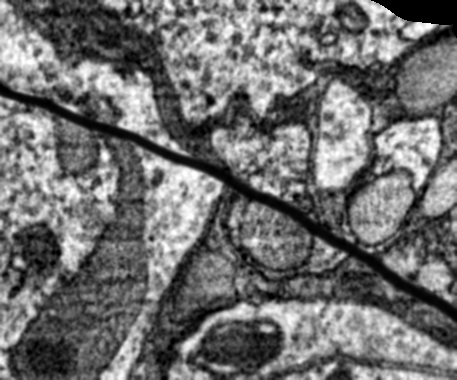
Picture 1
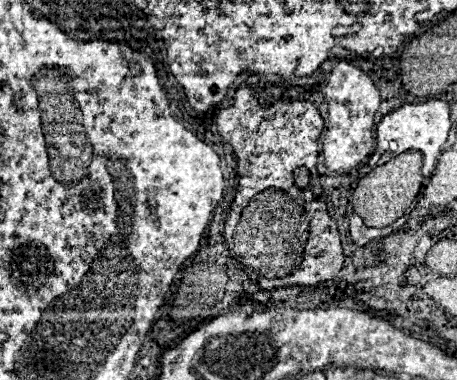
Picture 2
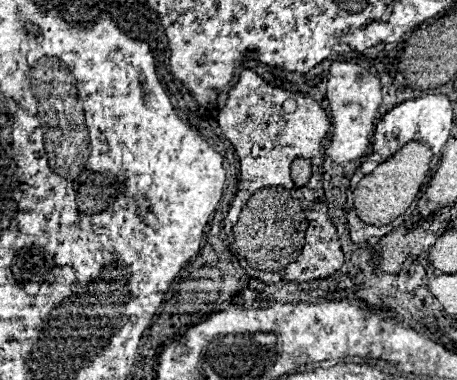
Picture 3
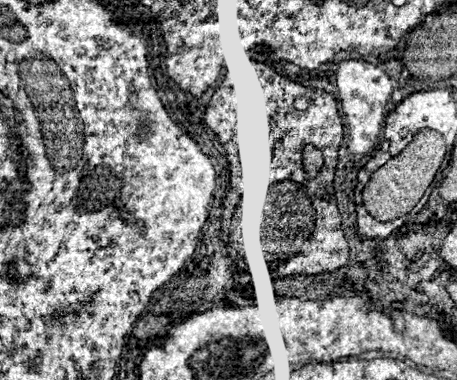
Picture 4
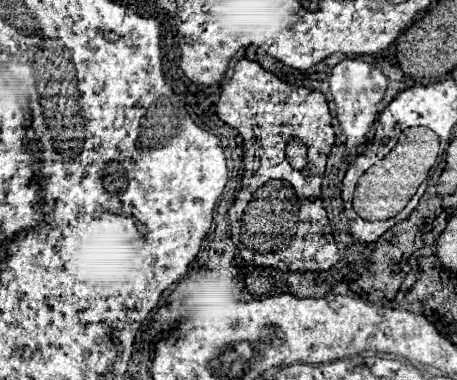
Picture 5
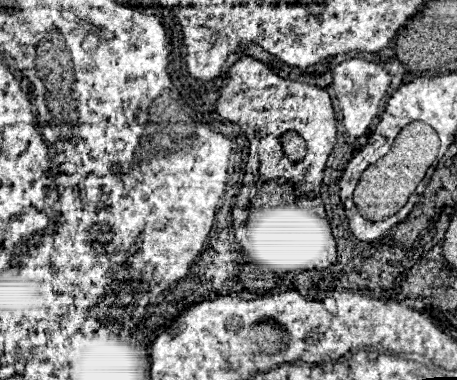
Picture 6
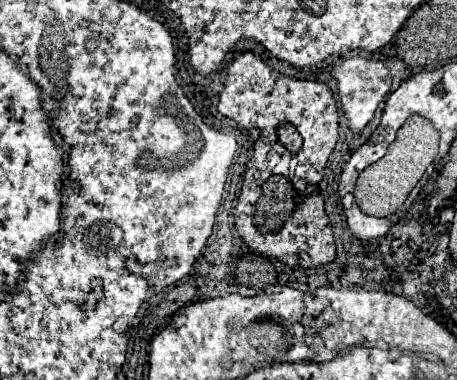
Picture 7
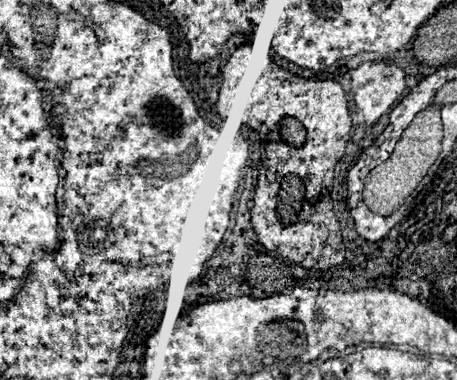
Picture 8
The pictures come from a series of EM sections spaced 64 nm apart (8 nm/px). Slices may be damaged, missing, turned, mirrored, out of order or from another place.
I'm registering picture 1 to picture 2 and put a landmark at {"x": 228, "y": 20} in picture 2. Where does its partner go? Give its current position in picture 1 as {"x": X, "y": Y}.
{"x": 226, "y": 24}

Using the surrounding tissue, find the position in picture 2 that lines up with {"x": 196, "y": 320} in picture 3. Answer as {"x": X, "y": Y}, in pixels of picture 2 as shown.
{"x": 196, "y": 320}

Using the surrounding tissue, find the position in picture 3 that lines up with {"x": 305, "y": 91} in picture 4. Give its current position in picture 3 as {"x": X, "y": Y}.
{"x": 294, "y": 94}

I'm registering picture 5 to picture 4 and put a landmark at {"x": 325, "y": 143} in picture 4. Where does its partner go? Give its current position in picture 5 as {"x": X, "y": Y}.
{"x": 312, "y": 146}

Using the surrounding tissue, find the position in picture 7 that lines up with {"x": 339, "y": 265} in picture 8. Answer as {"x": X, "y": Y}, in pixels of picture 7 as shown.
{"x": 328, "y": 262}

